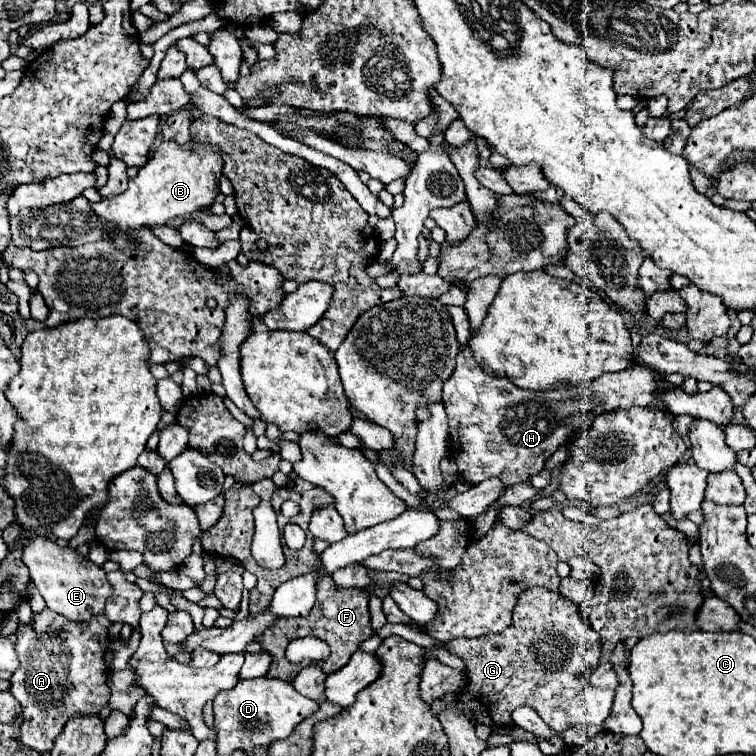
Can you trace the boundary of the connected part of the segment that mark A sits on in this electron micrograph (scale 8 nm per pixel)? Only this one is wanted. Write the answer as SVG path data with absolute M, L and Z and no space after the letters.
M46 608L42 614L34 616L34 620L26 626L18 626L16 636L18 636L18 644L16 644L16 652L20 658L20 668L12 674L10 678L10 692L12 696L20 702L22 706L22 724L20 724L20 734L18 734L18 744L28 748L28 750L36 750L38 754L50 752L52 750L52 742L54 738L62 732L64 724L68 722L68 718L80 714L80 716L92 716L98 714L110 698L106 680L108 680L108 664L106 664L106 652L108 652L108 630L110 620L100 614L94 616L92 620L80 624L80 622L72 622L66 620L64 616L52 612L50 608Z

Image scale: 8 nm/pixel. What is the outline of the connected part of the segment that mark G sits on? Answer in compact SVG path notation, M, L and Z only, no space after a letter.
M528 588L520 594L518 604L514 608L512 624L500 632L500 634L488 634L480 638L456 638L450 640L448 652L462 658L466 664L466 686L458 694L456 706L472 720L474 726L486 724L490 728L510 728L514 724L512 712L522 706L534 706L542 720L558 734L562 736L568 728L568 716L572 718L572 724L594 724L602 726L606 716L610 714L610 706L614 700L614 690L600 690L600 688L584 688L590 680L590 674L598 668L602 644L598 632L588 626L588 622L580 616L578 606L558 592L548 592L544 588Z

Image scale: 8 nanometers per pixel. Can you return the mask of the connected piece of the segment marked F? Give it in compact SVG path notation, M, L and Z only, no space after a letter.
M324 576L318 584L318 600L316 600L316 606L314 610L310 612L310 616L306 616L304 620L296 620L296 618L282 618L282 620L276 620L272 628L268 628L260 638L256 638L262 648L272 656L272 664L270 664L270 670L268 670L268 678L280 678L280 680L288 680L292 682L292 678L296 676L298 672L298 664L290 664L284 656L284 650L286 646L296 640L296 638L302 638L302 636L316 636L316 638L322 638L332 654L328 660L324 660L320 664L320 668L330 674L330 672L336 672L338 668L346 666L350 656L358 650L358 644L366 638L370 638L374 634L372 626L370 626L370 614L368 614L368 594L366 590L340 590L334 586L332 578L330 576Z

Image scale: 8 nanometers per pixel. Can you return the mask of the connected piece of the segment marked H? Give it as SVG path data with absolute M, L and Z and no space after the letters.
M464 346L456 356L456 368L452 376L444 382L442 388L442 400L446 400L448 410L452 458L456 460L458 476L468 484L480 484L482 480L490 478L504 480L504 484L528 482L530 476L544 468L544 462L558 450L558 446L566 442L568 434L580 428L588 428L594 416L634 404L660 408L660 404L652 400L652 394L656 390L662 390L662 386L658 384L658 374L646 366L632 366L624 372L606 372L590 386L572 384L572 388L568 388L568 384L560 384L560 388L552 392L528 392L516 388L510 380L504 380L504 376L488 376L488 372L484 372L484 368L480 368L480 362L472 356L472 348Z

